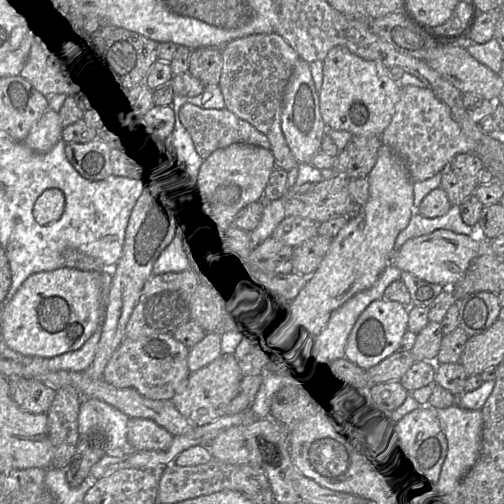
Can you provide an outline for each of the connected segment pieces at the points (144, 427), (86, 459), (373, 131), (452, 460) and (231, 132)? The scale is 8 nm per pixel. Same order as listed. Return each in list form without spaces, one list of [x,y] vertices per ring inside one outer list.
[[[131,418],[128,423],[127,439],[137,451],[168,448],[174,436],[156,421]]]
[[[93,426],[78,438],[76,452],[66,469],[67,480],[77,487],[90,475],[91,468],[105,455],[108,439],[100,426]]]
[[[345,46],[333,47],[323,59],[323,82],[319,91],[320,113],[326,127],[345,130],[353,136],[381,136],[390,124],[401,86],[391,78],[389,68],[366,60]]]
[[[453,405],[444,409],[437,408],[436,415],[448,444],[436,492],[447,497],[456,490],[478,459],[482,444],[482,414],[480,410],[469,410]]]
[[[185,103],[180,108],[179,117],[196,149],[203,157],[209,156],[219,148],[238,142],[270,149],[271,144],[265,134],[226,107],[222,109],[207,109],[192,103]]]

